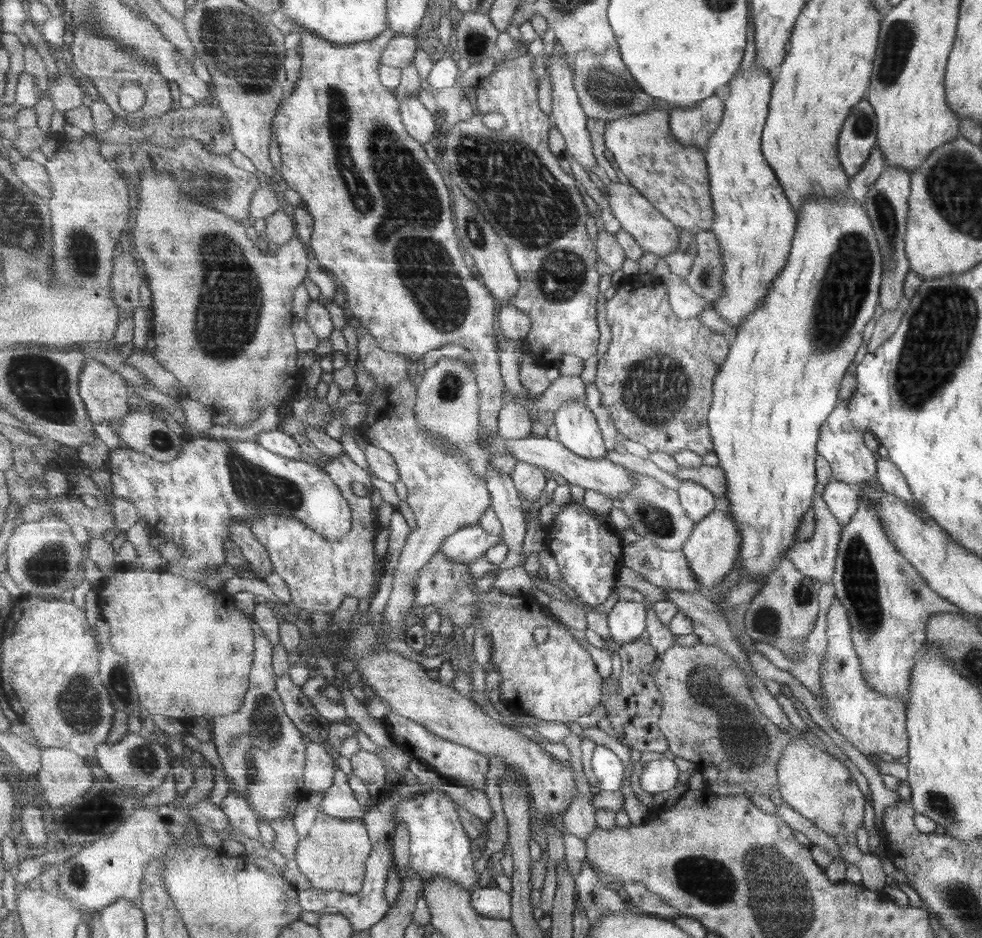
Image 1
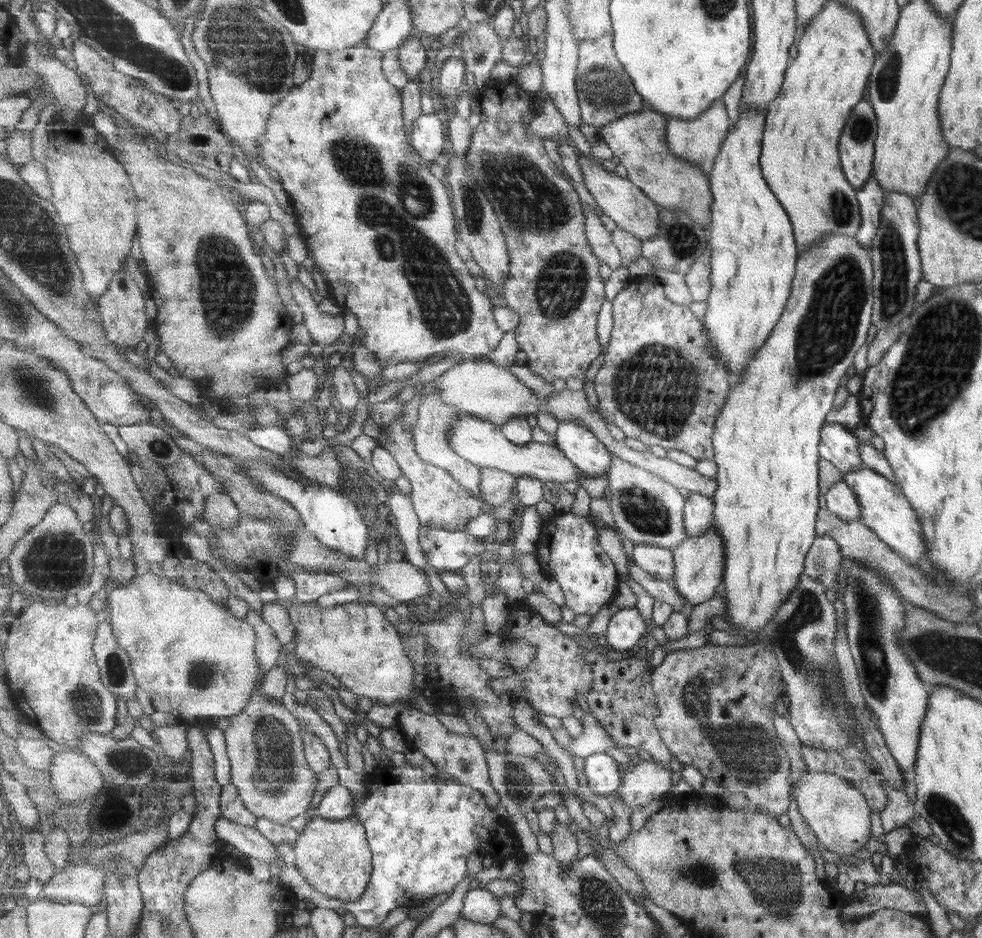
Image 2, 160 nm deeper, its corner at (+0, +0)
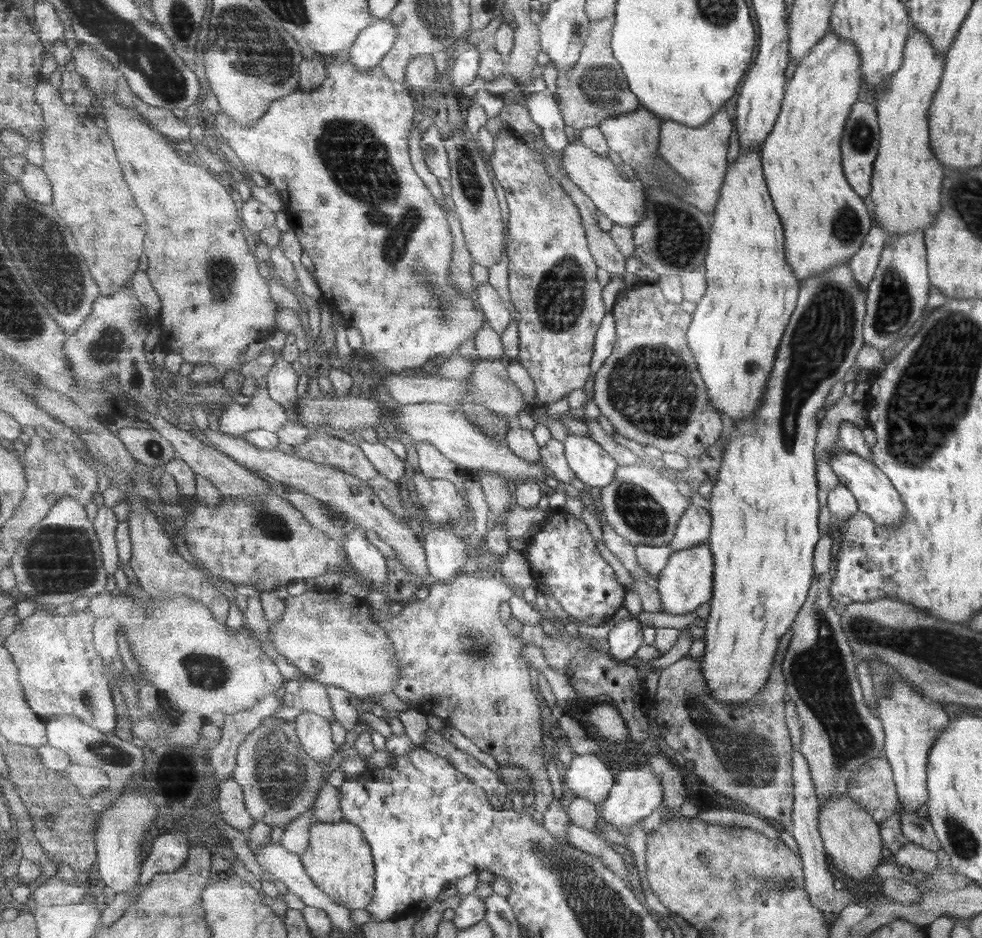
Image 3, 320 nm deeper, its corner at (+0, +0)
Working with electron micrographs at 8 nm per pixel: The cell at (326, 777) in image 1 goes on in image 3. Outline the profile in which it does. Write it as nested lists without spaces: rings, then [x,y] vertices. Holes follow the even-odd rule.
[[[307,711],[301,713],[293,723],[298,729],[302,746],[315,758],[315,762],[328,764],[337,748],[331,734],[331,723],[325,717]]]

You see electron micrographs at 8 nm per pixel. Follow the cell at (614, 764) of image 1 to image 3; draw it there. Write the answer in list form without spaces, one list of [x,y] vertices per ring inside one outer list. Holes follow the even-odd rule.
[[[595,754],[575,755],[562,780],[577,797],[594,804],[605,803],[616,784],[611,768]]]

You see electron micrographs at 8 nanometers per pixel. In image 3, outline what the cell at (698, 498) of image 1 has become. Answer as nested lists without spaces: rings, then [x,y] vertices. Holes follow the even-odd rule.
[[[691,504],[679,521],[675,540],[670,546],[675,551],[695,548],[710,540],[711,529],[710,511]]]

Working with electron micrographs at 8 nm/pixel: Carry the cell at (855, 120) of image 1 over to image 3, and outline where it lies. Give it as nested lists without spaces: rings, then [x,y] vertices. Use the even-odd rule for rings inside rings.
[[[855,101],[845,119],[844,129],[840,142],[841,168],[851,190],[863,200],[870,191],[870,178],[872,175],[872,162],[875,160],[878,147],[878,124],[876,110],[873,104]]]

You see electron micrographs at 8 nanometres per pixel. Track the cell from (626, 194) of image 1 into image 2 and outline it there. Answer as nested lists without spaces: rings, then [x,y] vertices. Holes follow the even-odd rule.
[[[580,156],[580,167],[584,174],[584,186],[593,196],[600,210],[610,216],[621,229],[632,232],[639,240],[653,238],[660,229],[660,207],[650,196],[643,192],[628,178],[621,178],[617,173],[609,172],[601,165],[600,161],[590,160]]]

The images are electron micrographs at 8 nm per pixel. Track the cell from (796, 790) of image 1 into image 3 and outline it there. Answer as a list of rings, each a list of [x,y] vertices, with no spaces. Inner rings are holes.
[[[847,793],[829,796],[827,801],[817,806],[817,825],[824,851],[837,872],[852,878],[856,884],[876,874],[875,866],[882,862],[880,859],[884,855],[878,825],[857,803],[849,799]]]

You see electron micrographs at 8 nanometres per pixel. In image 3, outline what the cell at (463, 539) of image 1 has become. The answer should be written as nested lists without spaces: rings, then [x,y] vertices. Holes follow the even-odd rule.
[[[422,526],[420,536],[432,581],[451,581],[461,574],[461,568],[469,558],[463,538],[455,536],[448,528],[435,526]]]

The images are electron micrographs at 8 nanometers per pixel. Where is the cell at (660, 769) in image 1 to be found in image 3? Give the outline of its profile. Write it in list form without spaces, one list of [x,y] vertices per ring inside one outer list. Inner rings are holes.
[[[647,764],[627,770],[616,778],[616,784],[603,803],[600,817],[602,821],[609,823],[613,828],[621,828],[621,826],[633,828],[636,824],[641,823],[643,818],[653,814],[663,802],[664,791],[663,785],[661,785],[661,777],[657,777],[653,771],[653,766]]]

